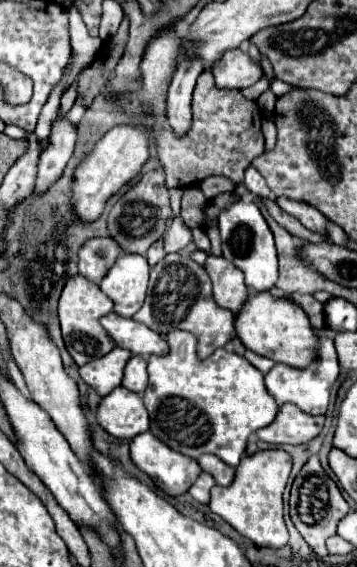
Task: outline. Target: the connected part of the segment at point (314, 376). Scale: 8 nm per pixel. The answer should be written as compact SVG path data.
M314 327L314 333L318 337L316 361L310 363L308 367L290 367L284 363L276 363L270 369L270 373L266 375L266 389L278 405L292 403L308 415L324 415L326 407L328 407L328 399L330 399L330 389L332 389L332 383L336 381L336 377L340 373L340 367L338 367L334 341L330 341L330 337L328 337L328 329L326 327L320 327L320 329Z

